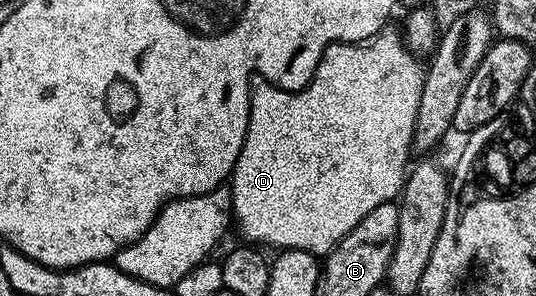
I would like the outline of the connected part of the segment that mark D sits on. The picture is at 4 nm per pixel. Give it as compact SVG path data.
M384 27L371 39L365 39L359 43L328 45L311 83L304 89L295 91L282 89L278 85L273 85L271 81L263 79L251 82L246 139L242 143L242 151L234 163L230 178L232 216L235 224L240 224L241 231L252 240L249 242L259 243L261 246L277 245L277 250L280 251L305 249L308 253L327 255L335 249L336 244L343 237L350 235L350 231L354 231L354 227L358 227L358 223L362 223L362 219L366 219L366 215L370 215L370 211L374 211L374 207L382 207L382 203L387 201L395 202L401 196L405 178L410 170L408 156L414 153L418 105L422 99L422 87L424 86L425 70L416 61L419 60L409 51L403 36L397 30L395 33L392 27Z

